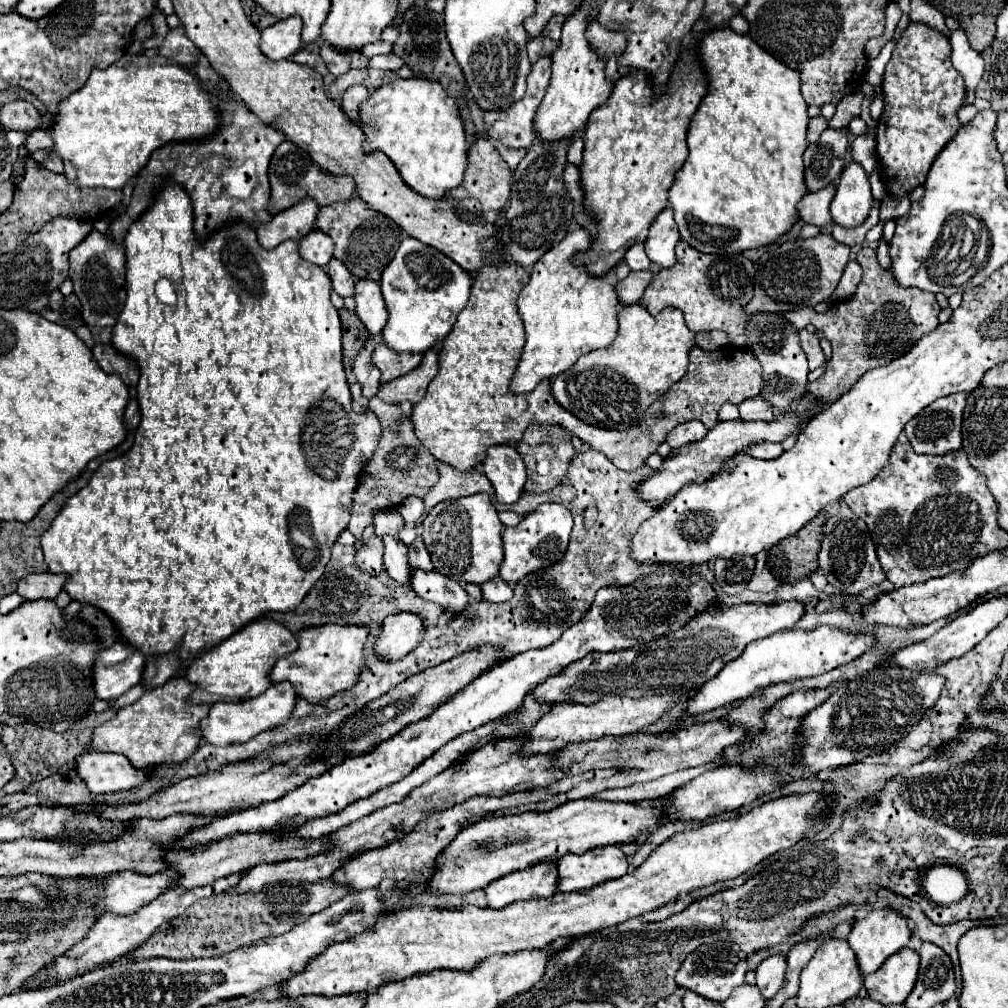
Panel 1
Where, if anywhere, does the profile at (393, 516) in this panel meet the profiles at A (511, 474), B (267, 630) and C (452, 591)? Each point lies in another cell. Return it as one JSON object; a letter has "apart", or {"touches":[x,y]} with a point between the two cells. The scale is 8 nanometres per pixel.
{"A":"apart","B":"apart","C":"apart"}

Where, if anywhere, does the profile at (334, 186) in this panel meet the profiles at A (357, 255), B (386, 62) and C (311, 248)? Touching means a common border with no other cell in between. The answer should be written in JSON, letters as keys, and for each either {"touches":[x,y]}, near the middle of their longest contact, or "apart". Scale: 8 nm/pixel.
{"A":{"touches":[337,201]},"B":"apart","C":"apart"}

